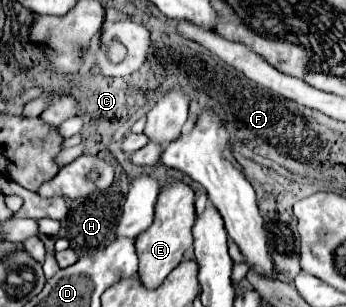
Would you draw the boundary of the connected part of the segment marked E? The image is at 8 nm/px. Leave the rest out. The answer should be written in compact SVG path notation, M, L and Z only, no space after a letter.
M173 181L165 183L159 195L159 201L155 205L155 219L149 229L145 229L137 237L137 253L139 253L139 277L147 287L159 287L165 277L181 263L183 253L191 247L191 227L195 221L195 191L183 183Z

